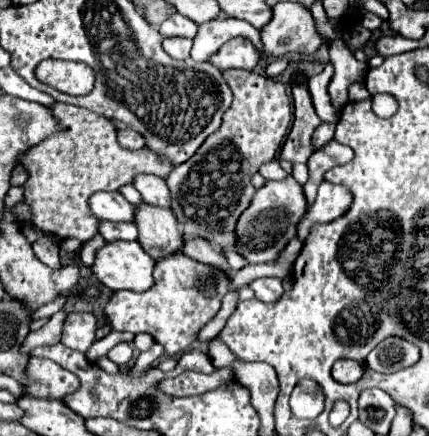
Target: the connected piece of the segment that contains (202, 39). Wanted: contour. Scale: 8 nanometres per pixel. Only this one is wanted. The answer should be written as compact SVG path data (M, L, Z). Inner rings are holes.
M215 18L211 22L205 22L199 26L199 32L193 40L193 50L191 58L195 62L209 62L209 58L231 38L243 36L249 38L259 52L263 54L263 44L261 44L261 32L255 30L249 22L235 20L235 18Z

